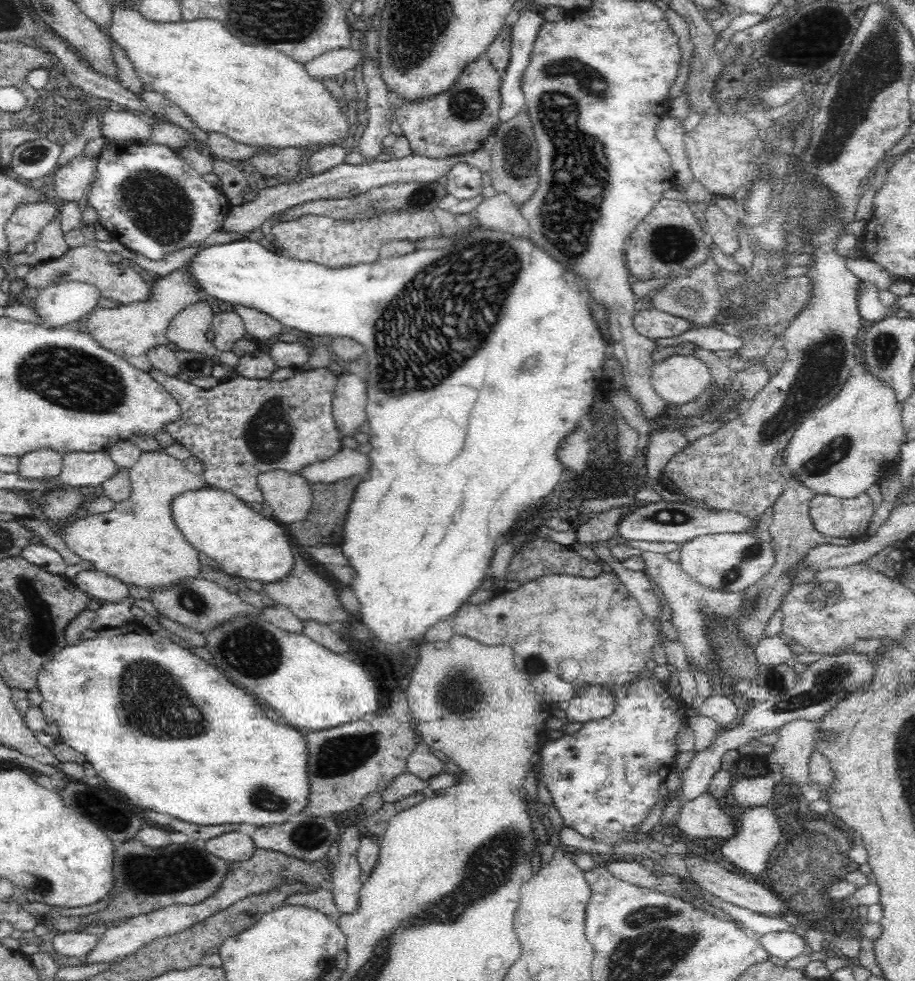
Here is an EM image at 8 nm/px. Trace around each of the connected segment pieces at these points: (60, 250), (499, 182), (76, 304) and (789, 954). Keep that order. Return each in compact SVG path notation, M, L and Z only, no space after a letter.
M57 218L39 232L35 245L36 249L32 254L26 254L25 251L10 253L7 258L8 265L14 269L20 264L29 264L33 267L38 263L47 263L62 258L68 252L68 244L64 241L64 235Z
M524 109L514 118L499 124L495 129L495 145L491 150L491 167L489 175L495 194L504 194L512 200L514 206L520 209L534 196L538 190L538 160L539 153L536 148L535 134L531 125L530 117Z
M80 281L61 282L39 289L34 298L34 315L48 329L82 321L98 306L100 288Z
M772 931L758 936L761 945L770 956L784 959L786 962L804 952L805 939L792 931Z

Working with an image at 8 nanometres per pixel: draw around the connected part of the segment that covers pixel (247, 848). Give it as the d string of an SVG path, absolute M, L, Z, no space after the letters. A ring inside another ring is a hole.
M232 831L222 834L222 836L216 836L202 845L206 846L207 852L232 862L250 860L257 849L252 837L241 831Z

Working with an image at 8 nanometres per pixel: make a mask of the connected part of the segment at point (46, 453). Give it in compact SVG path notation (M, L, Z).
M36 450L19 457L17 473L29 482L58 481L61 473L61 455L51 450Z

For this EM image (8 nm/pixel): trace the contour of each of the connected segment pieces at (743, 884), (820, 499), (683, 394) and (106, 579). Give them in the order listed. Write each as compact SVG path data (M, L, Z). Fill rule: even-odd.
M686 855L685 863L690 877L702 887L702 890L716 895L724 900L724 902L731 902L736 906L748 908L748 910L752 912L757 912L758 914L772 918L780 918L780 916L784 916L786 912L788 913L786 903L772 891L769 884L764 885L762 880L756 881L756 876L755 880L746 880L746 878L742 878L742 876L728 871L727 868L721 867L717 862L704 861L693 855Z
M866 492L852 498L818 494L811 500L809 514L814 527L827 539L867 537L876 507Z
M689 354L670 356L655 363L650 382L660 398L681 405L701 399L712 380L704 359Z
M83 570L72 580L78 589L103 604L120 604L130 596L127 585L104 572Z

